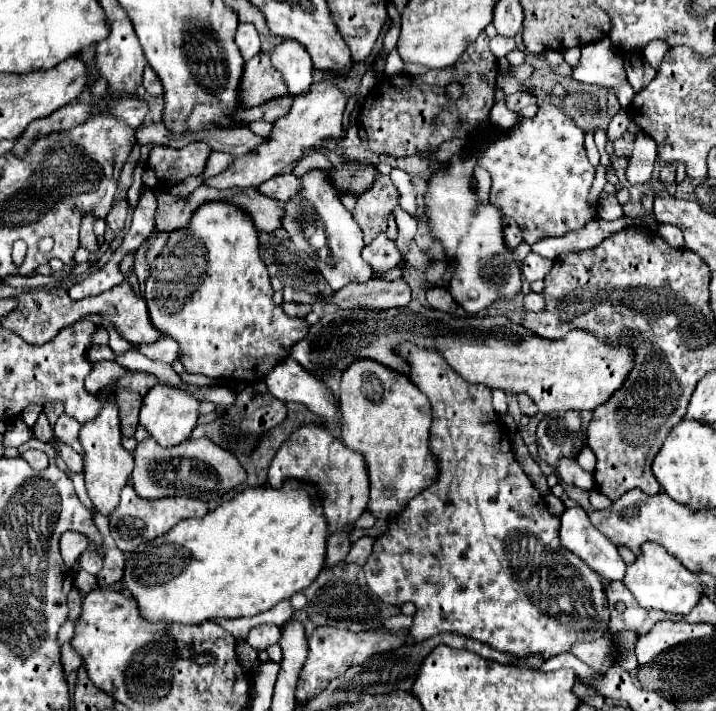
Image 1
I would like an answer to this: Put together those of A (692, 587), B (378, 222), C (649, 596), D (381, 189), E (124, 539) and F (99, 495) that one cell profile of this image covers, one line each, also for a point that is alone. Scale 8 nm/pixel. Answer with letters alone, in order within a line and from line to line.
A C
B D
E
F

